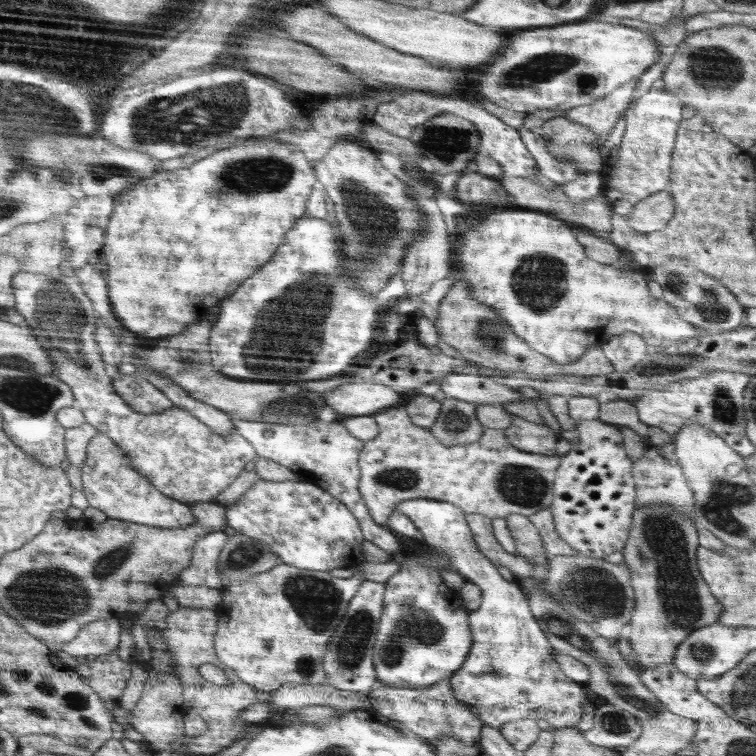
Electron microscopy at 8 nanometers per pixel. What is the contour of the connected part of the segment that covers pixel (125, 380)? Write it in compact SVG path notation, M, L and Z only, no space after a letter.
M122 375L115 380L115 389L136 412L154 414L173 406L172 401L140 375Z

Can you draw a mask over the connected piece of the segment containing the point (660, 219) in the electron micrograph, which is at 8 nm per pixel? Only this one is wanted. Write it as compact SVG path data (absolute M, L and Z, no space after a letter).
M664 190L635 205L626 221L628 228L644 234L664 229L672 216L674 216L672 194Z

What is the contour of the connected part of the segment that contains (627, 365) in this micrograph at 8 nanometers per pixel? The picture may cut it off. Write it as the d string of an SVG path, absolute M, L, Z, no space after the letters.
M624 332L622 336L612 337L608 343L602 343L601 350L616 372L630 372L636 364L644 360L644 357L652 354L645 341L632 332Z

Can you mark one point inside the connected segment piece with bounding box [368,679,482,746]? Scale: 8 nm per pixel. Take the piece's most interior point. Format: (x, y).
(431, 712)

